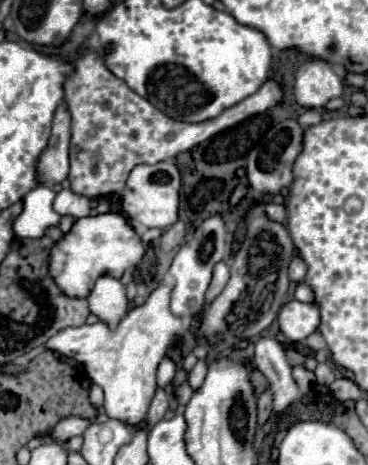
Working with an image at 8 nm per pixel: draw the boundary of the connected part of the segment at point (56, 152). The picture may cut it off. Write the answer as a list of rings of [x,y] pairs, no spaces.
[[[62,103],[54,113],[52,135],[36,165],[40,185],[56,185],[68,177],[68,145],[70,145],[70,113]]]

